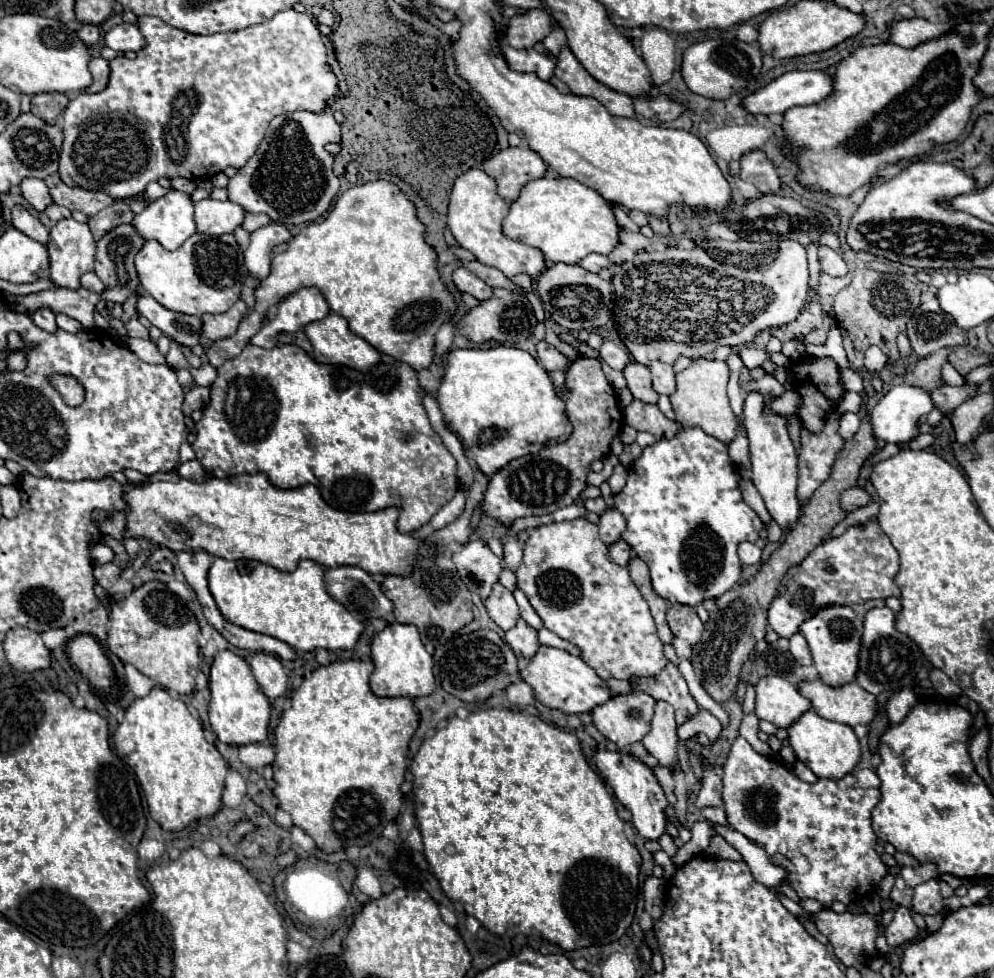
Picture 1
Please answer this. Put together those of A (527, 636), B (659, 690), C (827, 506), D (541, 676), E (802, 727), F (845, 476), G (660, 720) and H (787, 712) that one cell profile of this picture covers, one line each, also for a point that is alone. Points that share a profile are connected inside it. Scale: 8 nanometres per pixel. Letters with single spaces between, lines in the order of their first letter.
A
B
C F
D
E
G
H

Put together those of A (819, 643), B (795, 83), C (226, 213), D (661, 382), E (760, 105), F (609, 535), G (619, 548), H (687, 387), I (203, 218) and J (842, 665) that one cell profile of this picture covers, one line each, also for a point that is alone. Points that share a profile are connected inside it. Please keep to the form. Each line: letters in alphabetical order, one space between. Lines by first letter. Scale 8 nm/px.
A J
B E
C I
D
F
G
H

